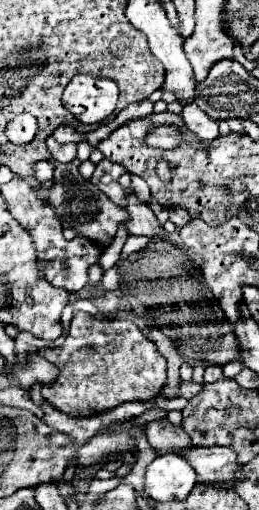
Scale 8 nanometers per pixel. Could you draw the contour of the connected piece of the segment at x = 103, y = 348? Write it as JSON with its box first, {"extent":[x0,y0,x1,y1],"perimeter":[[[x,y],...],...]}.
{"extent":[41,312,167,416],"perimeter":[[[77,312],[65,342],[41,354],[59,366],[59,378],[43,388],[43,396],[67,416],[93,416],[123,402],[157,398],[167,382],[167,360],[131,320],[101,320]]]}

